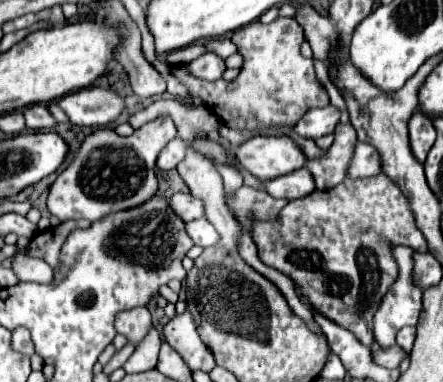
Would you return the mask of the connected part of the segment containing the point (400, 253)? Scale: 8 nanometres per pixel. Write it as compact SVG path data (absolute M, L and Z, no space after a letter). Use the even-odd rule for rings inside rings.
M400 246L394 250L396 262L400 264L400 276L396 280L396 284L390 288L386 300L382 302L382 306L378 308L376 316L374 316L374 338L382 348L392 348L396 346L396 334L400 328L404 326L416 326L420 312L422 312L422 294L424 290L416 284L412 268L414 268L414 258L412 258L412 248L408 246Z

